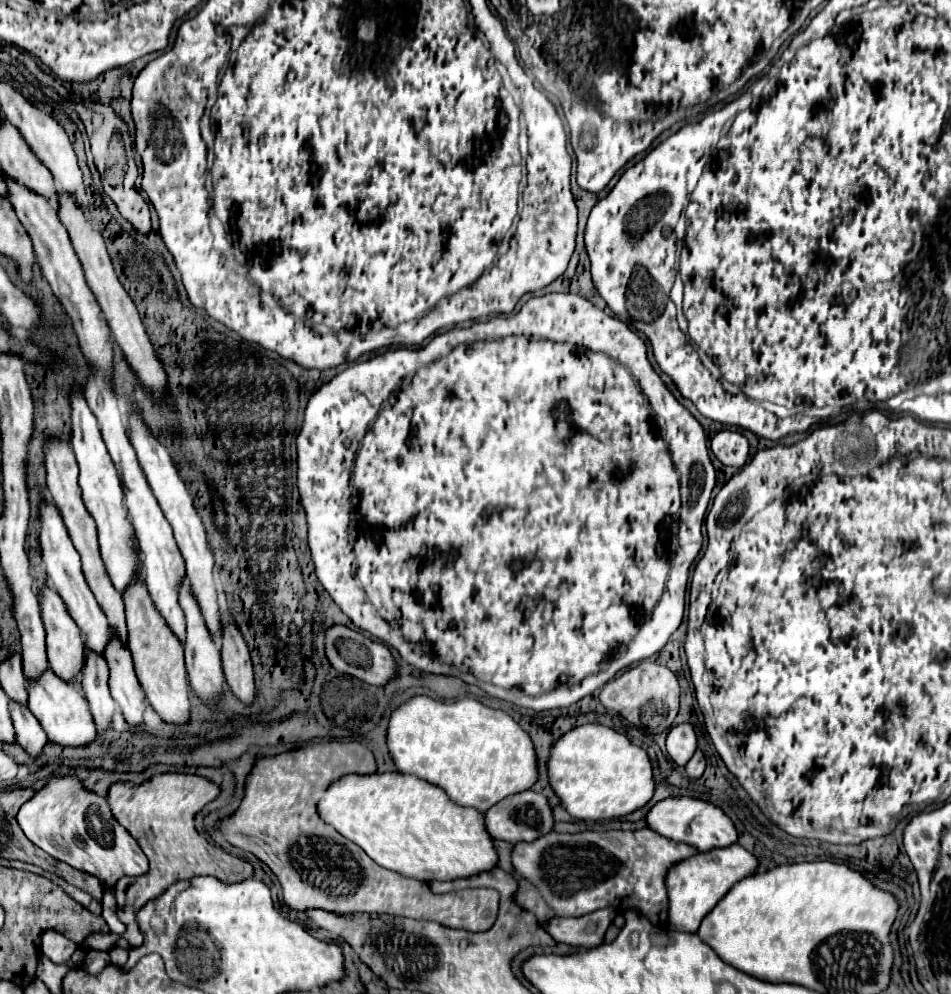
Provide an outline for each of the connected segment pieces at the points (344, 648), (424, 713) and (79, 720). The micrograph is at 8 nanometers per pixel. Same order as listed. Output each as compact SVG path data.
M336 624L336 626L326 628L324 652L326 652L326 658L328 658L328 662L332 664L334 670L350 674L350 676L356 676L356 678L360 678L360 680L364 680L368 684L384 686L396 674L396 664L394 664L394 658L392 658L390 650L384 644L366 638L360 632L348 628L348 626Z
M412 696L390 714L386 744L392 762L402 774L414 774L430 784L440 786L456 804L472 806L478 812L486 812L498 800L528 790L536 778L536 754L528 734L502 710L492 710L478 700L462 698L454 702L434 700L430 696Z
M52 670L44 672L40 680L28 680L28 708L42 724L50 742L80 746L92 742L96 736L88 702L82 698L82 694L76 690L74 684L64 684L64 680L60 680Z

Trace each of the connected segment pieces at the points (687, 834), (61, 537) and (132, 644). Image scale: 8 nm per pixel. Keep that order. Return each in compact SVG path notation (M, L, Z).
M666 798L656 802L648 814L646 814L646 824L666 836L668 840L676 840L676 842L684 842L684 844L692 844L696 850L712 850L712 848L724 848L736 842L736 828L732 824L732 820L714 804L698 800L698 798Z
M50 500L38 502L38 514L40 514L40 548L42 548L42 560L46 564L46 580L52 584L52 588L62 596L62 600L68 606L70 616L78 624L78 628L84 632L84 646L88 650L94 650L98 654L104 652L108 644L108 620L100 606L96 604L96 598L92 592L88 592L88 584L84 584L84 572L80 568L80 554L76 552L72 540L68 540L68 530L64 528L64 520L60 516L60 510Z
M140 570L136 572L130 586L122 592L122 600L124 600L124 614L128 624L128 648L132 652L136 676L146 692L146 698L162 720L172 724L184 724L190 714L184 650L180 640L176 640L176 634L170 632L172 628L164 624L164 616L156 612L156 606L152 604L152 596L144 584L144 576Z

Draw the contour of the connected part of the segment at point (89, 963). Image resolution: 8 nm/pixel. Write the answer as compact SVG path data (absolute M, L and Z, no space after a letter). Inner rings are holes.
M88 950L86 958L84 958L84 968L86 968L90 974L98 974L106 964L110 964L110 956L108 956L108 952Z

